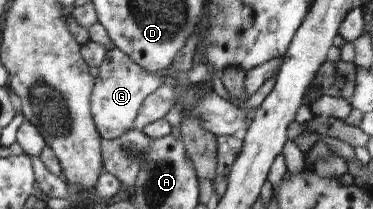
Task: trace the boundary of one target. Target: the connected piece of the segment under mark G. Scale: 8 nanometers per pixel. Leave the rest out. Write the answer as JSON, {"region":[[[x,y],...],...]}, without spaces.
{"region":[[[112,48],[108,51],[102,64],[98,66],[98,78],[91,102],[91,112],[95,118],[96,129],[105,140],[114,140],[128,130],[135,128],[136,119],[148,96],[154,94],[165,83],[173,82],[170,77],[156,76],[140,68],[128,58],[127,54]]]}

